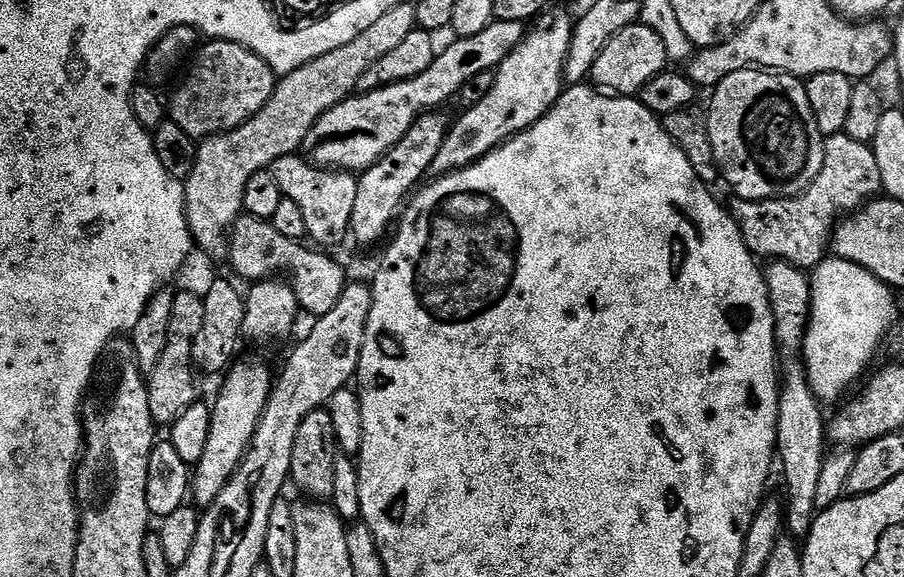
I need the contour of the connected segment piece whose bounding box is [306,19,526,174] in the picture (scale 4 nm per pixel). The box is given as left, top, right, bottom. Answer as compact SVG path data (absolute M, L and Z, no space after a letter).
M493 20L486 30L474 38L456 38L449 48L441 47L434 62L422 70L418 78L391 84L373 92L353 94L338 106L326 110L310 130L306 141L306 156L318 168L343 170L353 174L365 172L378 162L414 126L419 116L435 113L448 99L459 97L462 86L474 74L492 72L522 42L526 35L524 24Z

